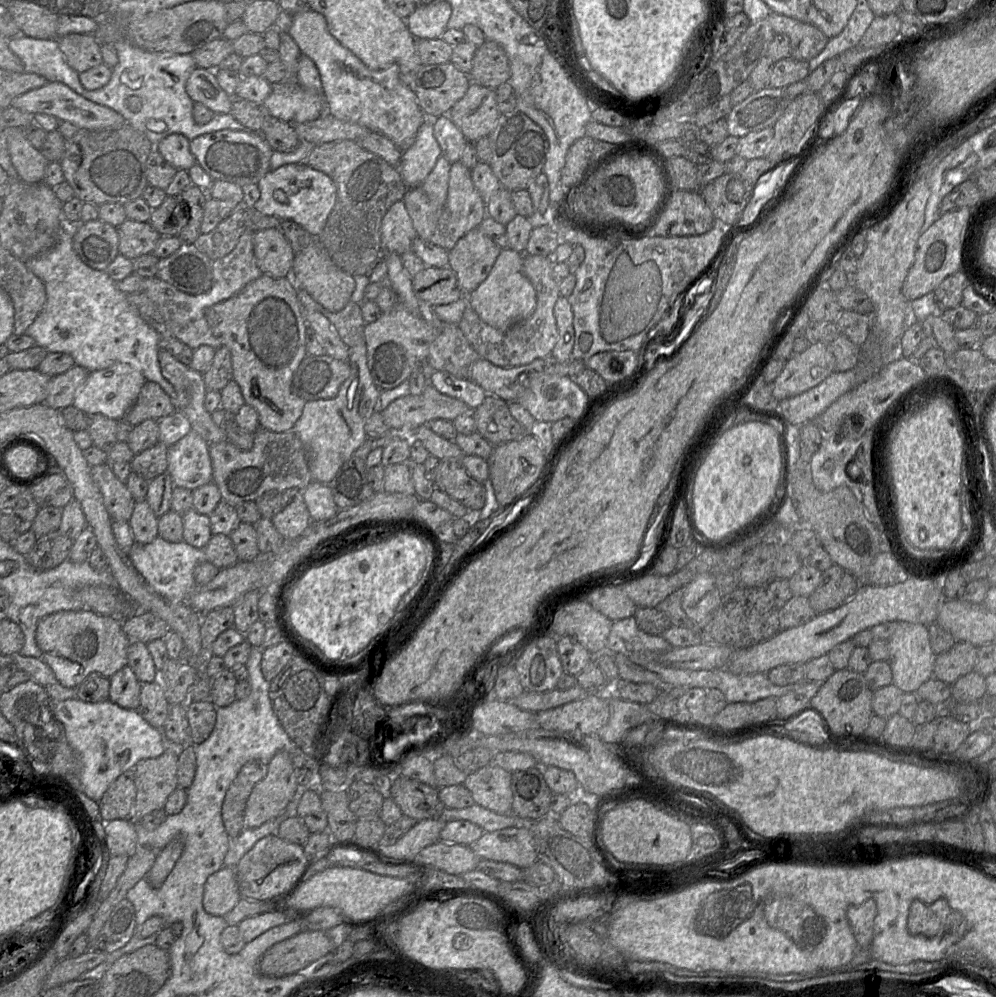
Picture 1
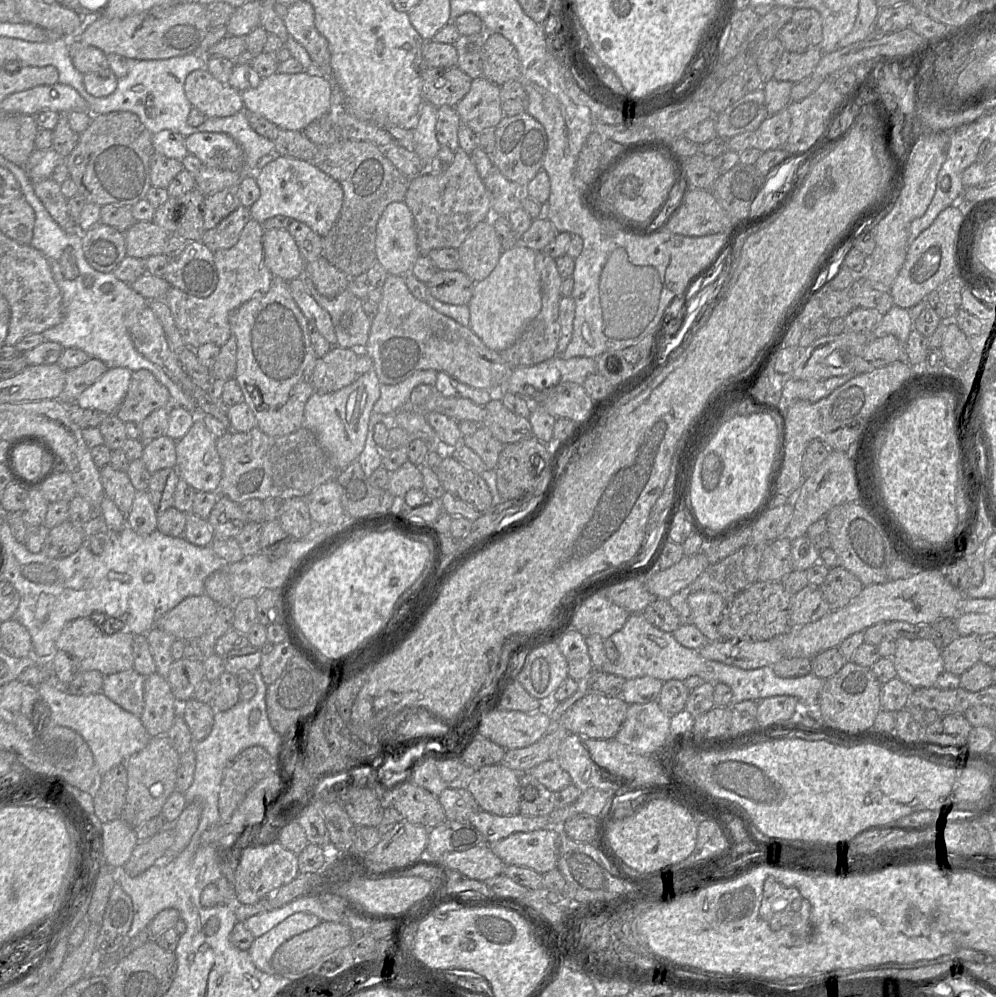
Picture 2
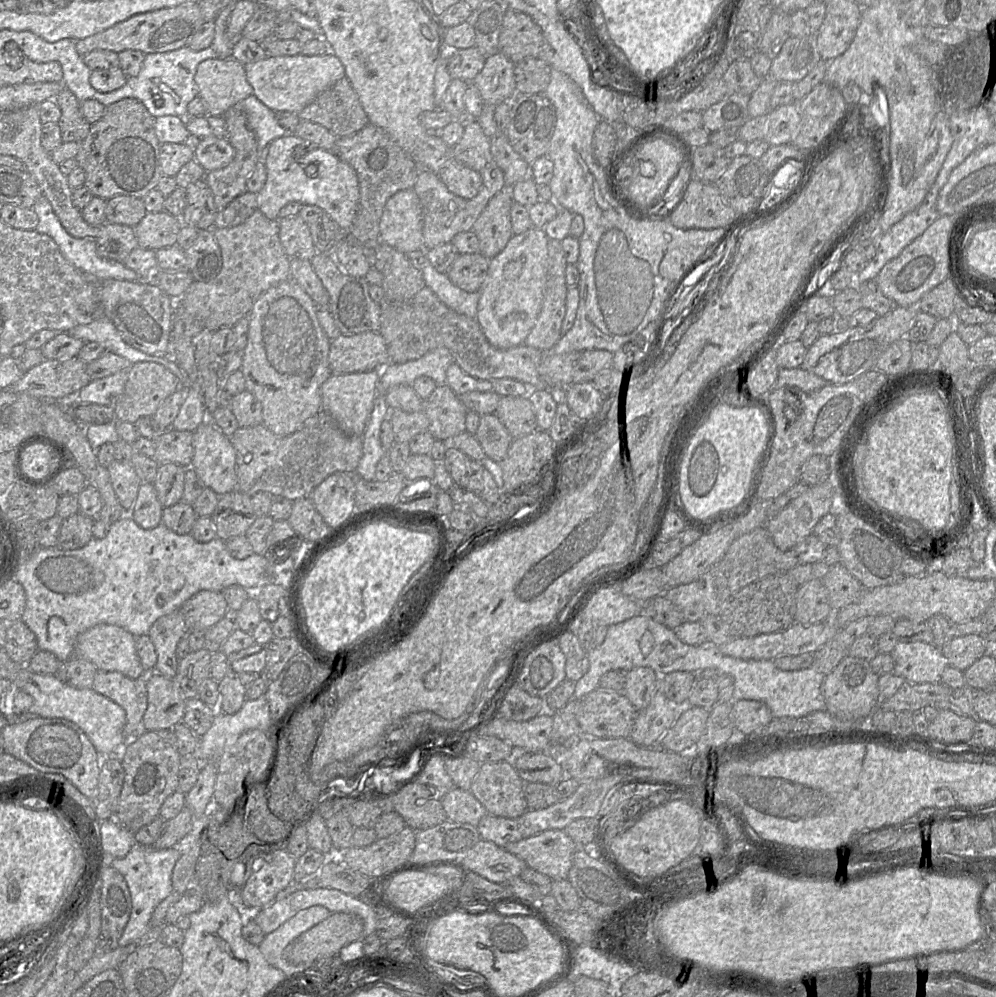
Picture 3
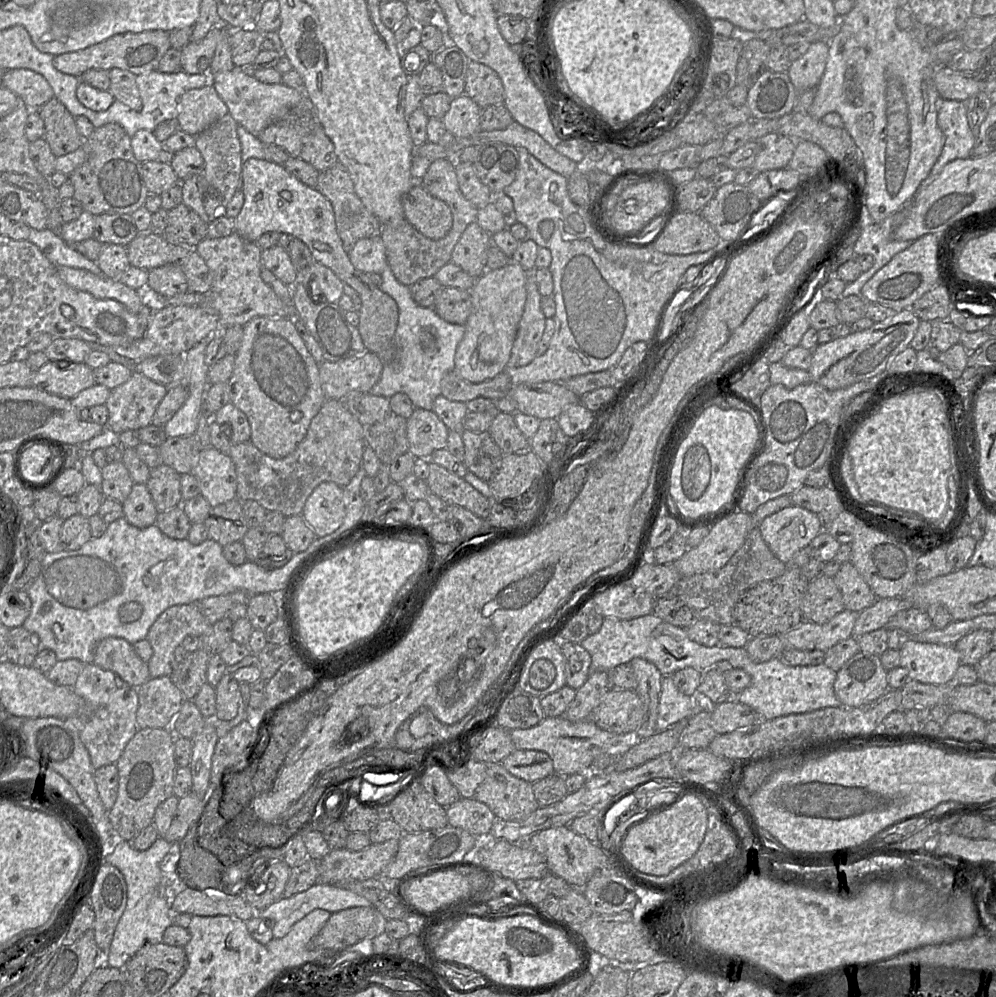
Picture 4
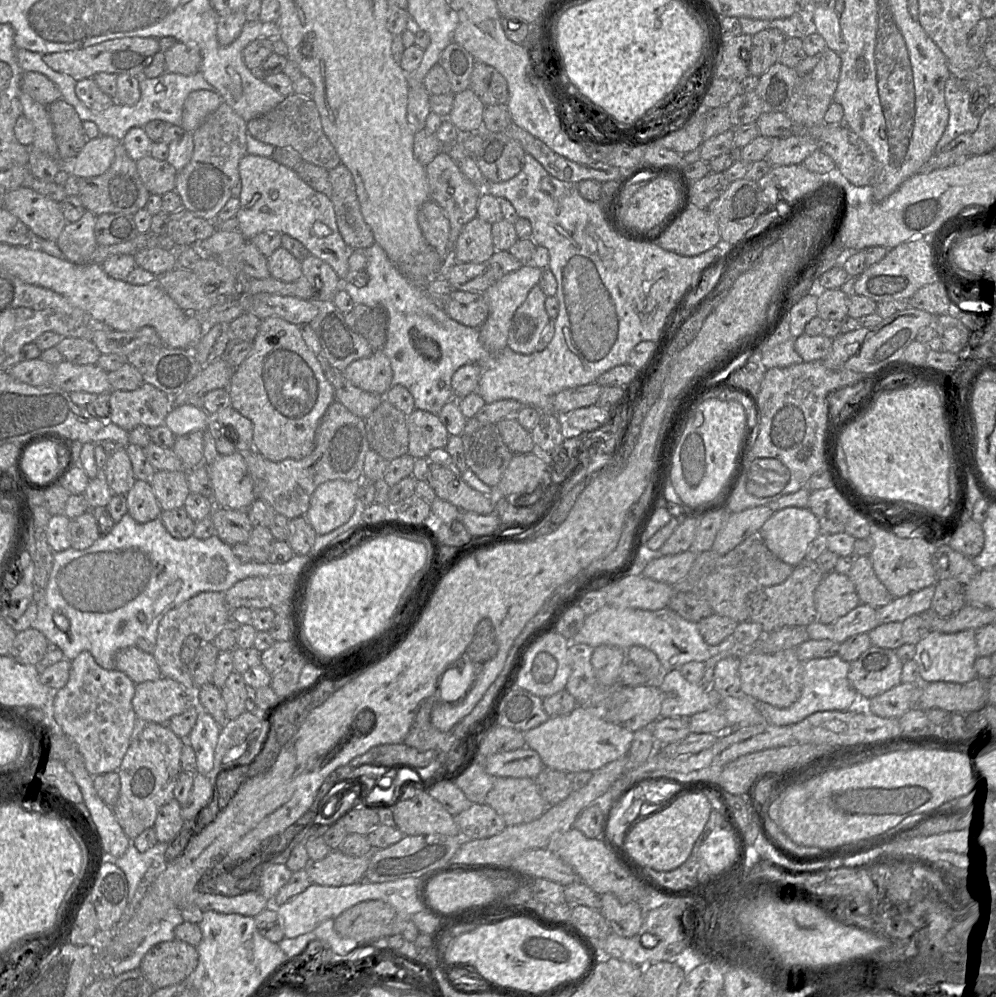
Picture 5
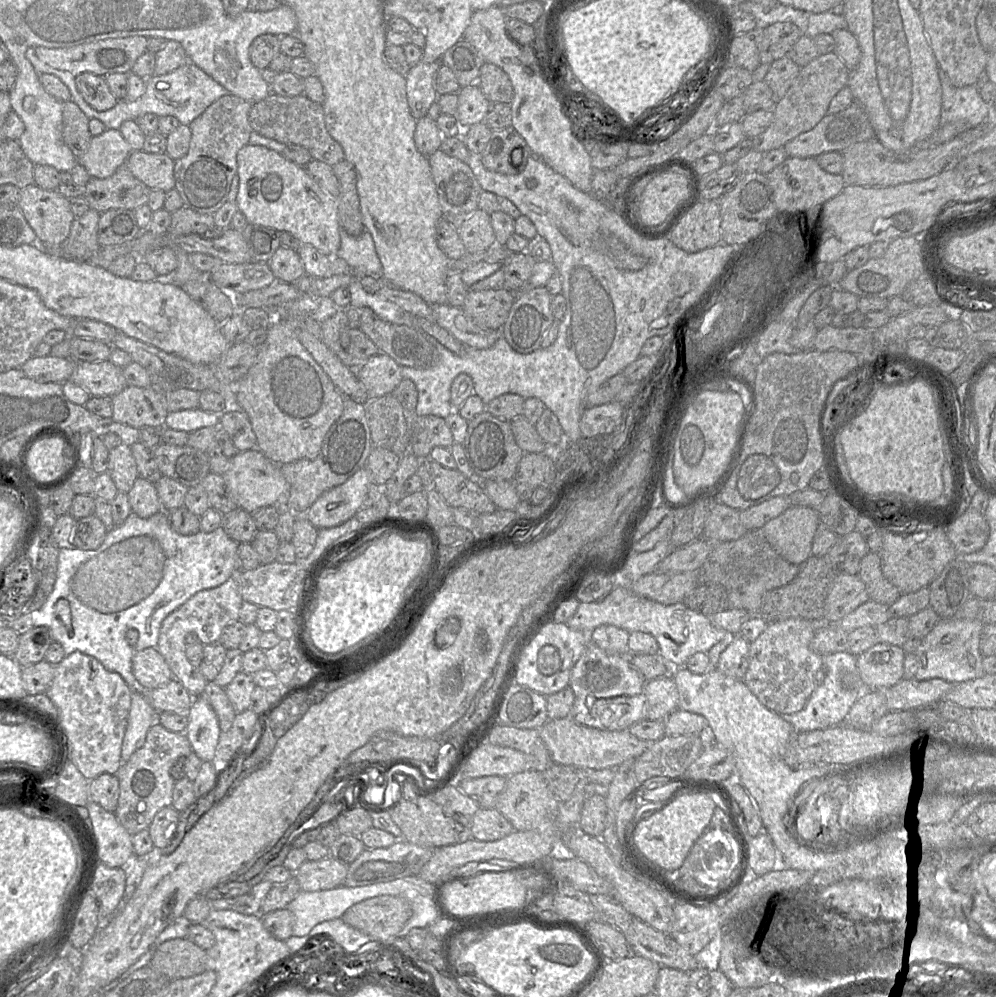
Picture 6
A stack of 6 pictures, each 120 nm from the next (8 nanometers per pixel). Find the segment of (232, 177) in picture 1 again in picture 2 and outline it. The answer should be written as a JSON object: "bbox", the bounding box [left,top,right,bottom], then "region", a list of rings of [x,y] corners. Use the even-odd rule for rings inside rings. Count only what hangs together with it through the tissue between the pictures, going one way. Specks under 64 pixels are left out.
{"bbox":[185,132,243,170],"region":[[[199,132],[185,137],[189,153],[195,155],[204,166],[223,170],[240,170],[243,150],[228,134]]]}

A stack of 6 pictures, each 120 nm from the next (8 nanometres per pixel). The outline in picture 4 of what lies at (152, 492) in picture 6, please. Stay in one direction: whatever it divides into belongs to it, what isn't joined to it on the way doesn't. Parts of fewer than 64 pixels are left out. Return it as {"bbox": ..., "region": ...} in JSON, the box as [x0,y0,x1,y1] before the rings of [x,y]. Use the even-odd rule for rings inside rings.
{"bbox":[122,484,158,528],"region":[[[135,484],[122,503],[123,517],[133,526],[145,528],[155,524],[158,510],[146,484]]]}

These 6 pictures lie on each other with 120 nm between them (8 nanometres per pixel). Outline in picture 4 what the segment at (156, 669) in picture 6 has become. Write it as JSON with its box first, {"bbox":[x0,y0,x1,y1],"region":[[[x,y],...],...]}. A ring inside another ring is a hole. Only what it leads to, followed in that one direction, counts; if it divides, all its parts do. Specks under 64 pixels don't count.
{"bbox":[92,638,151,687],"region":[[[122,638],[101,640],[94,650],[92,663],[114,672],[132,687],[139,687],[151,678],[148,662],[137,655],[133,644]]]}

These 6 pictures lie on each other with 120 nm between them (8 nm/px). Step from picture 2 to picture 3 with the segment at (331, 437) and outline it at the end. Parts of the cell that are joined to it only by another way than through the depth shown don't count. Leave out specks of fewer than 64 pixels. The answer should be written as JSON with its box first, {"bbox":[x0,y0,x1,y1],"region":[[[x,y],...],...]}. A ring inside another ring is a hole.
{"bbox":[320,370,381,437],"region":[[[381,370],[331,375],[320,389],[323,411],[328,412],[349,436],[362,437],[368,425],[376,398]]]}

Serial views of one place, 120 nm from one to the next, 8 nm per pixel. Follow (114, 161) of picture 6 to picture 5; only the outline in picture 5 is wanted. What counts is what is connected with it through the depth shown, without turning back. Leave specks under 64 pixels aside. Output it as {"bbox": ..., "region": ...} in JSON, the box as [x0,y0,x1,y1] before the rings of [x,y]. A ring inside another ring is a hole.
{"bbox":[60,135,120,178],"region":[[[100,135],[87,141],[75,157],[60,160],[60,170],[69,175],[89,178],[103,174],[113,163],[120,140]]]}

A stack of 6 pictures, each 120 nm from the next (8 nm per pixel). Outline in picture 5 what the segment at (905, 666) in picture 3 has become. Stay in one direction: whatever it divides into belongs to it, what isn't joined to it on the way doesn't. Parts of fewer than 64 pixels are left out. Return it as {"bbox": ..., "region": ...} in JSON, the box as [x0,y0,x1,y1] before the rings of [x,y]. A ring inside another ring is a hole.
{"bbox":[913,630,977,684],"region":[[[975,630],[954,633],[929,631],[917,644],[913,660],[918,665],[921,683],[949,682],[964,684],[976,678],[977,645]]]}

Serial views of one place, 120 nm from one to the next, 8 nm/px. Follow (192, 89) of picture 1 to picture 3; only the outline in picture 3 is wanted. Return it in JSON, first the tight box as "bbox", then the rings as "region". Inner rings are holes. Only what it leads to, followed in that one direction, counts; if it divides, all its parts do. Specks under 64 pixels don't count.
{"bbox":[194,57,253,116],"region":[[[233,57],[208,59],[198,65],[194,80],[208,115],[223,116],[230,108],[252,95],[253,88],[246,79],[245,71],[244,66]]]}

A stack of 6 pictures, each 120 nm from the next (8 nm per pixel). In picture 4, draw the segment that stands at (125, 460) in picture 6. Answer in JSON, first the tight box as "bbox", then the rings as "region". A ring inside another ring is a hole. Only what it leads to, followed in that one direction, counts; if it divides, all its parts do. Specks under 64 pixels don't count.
{"bbox":[100,461,133,503],"region":[[[122,461],[108,463],[101,469],[100,490],[105,499],[123,503],[133,487],[133,480]]]}

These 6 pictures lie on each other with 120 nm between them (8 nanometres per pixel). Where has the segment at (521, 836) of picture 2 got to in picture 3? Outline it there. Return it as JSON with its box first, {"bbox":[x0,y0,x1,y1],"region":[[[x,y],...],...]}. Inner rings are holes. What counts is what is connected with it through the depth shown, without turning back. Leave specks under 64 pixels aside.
{"bbox":[504,830,578,880],"region":[[[547,830],[504,847],[552,880],[567,879],[578,845],[564,830]]]}

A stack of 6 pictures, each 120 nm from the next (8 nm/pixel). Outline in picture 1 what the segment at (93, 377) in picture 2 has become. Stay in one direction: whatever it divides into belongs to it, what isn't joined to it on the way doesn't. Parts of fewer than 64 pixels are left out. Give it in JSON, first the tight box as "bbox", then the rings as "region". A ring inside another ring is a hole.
{"bbox":[44,365,90,410],"region":[[[74,365],[66,372],[52,377],[44,403],[57,410],[73,405],[73,401],[89,373],[90,371],[85,368]]]}

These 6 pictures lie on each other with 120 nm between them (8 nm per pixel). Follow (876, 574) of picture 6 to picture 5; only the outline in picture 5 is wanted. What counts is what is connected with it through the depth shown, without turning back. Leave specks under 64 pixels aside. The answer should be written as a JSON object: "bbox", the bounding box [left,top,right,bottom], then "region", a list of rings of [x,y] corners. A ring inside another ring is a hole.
{"bbox":[847,555,894,608],"region":[[[869,555],[856,557],[847,575],[853,581],[863,604],[879,608],[887,605],[894,598],[877,577]]]}

